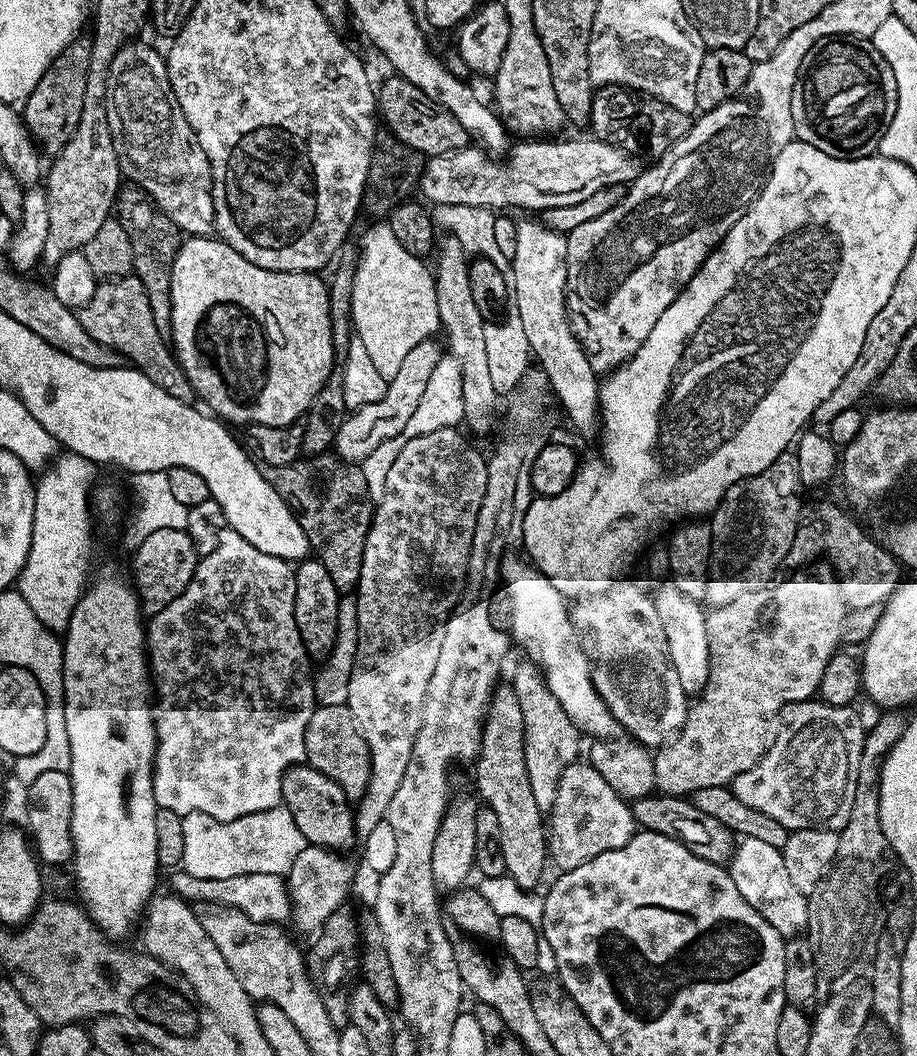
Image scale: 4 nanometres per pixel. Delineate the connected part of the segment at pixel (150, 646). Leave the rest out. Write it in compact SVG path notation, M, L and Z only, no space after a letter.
M231 531L220 534L214 550L210 554L199 557L196 561L194 578L190 586L166 610L151 617L146 624L146 651L150 679L154 685L154 719L156 722L156 757L152 763L152 785L157 808L174 810L174 814L184 817L186 814L201 812L210 814L218 822L230 822L242 818L246 814L258 814L262 810L270 810L281 803L282 778L288 768L305 763L306 754L306 722L310 722L310 714L317 707L312 689L313 673L308 673L310 657L304 649L302 638L298 634L298 626L294 622L294 578L293 565L281 556L262 554L250 542L234 539Z

